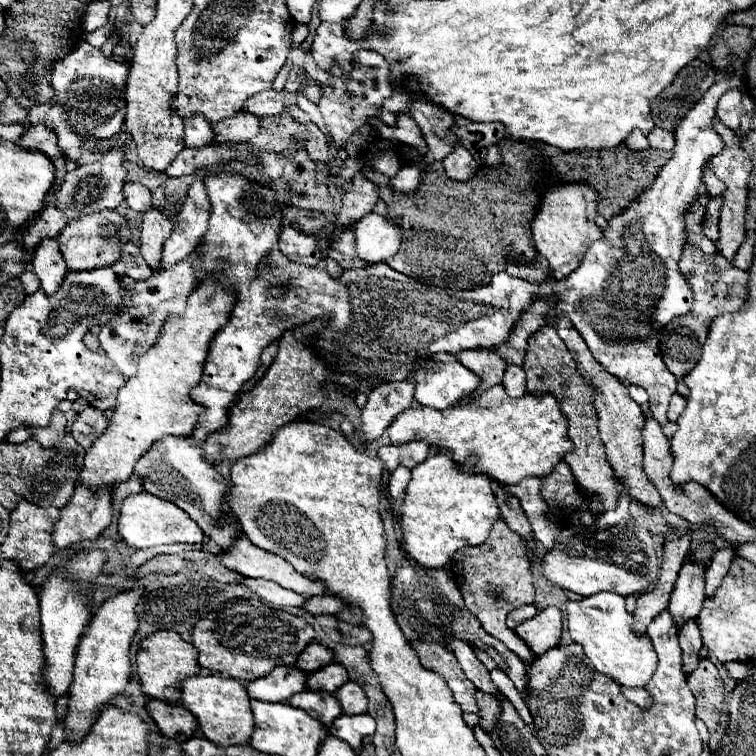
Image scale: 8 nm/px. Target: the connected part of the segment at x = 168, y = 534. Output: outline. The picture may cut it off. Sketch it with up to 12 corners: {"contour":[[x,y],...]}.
{"contour":[[124,499],[118,533],[134,549],[202,543],[178,505]]}

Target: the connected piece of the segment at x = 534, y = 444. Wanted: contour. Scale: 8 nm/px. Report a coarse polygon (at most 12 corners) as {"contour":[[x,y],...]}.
{"contour":[[504,385],[444,411],[414,405],[394,445],[476,455],[506,485],[574,451],[554,395]]}

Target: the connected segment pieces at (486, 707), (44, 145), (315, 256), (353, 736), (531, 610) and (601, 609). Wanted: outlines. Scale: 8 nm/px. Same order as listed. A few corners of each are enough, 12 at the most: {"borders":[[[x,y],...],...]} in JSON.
{"borders":[[[476,693],[480,727],[494,729],[502,701],[490,693]],[[44,123],[32,125],[16,143],[44,153],[56,167],[54,189],[44,205],[56,199],[66,175],[66,159],[56,135]],[[294,227],[280,229],[278,245],[290,261],[314,267],[318,241]],[[340,715],[330,735],[360,751],[362,739],[376,731],[376,721],[364,715]],[[524,605],[508,615],[508,627],[514,629],[522,621],[534,617],[534,605]],[[598,593],[566,607],[570,637],[624,687],[658,669],[624,597]]]}

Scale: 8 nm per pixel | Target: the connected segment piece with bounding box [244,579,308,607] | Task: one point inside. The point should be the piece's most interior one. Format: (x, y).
(268, 591)

